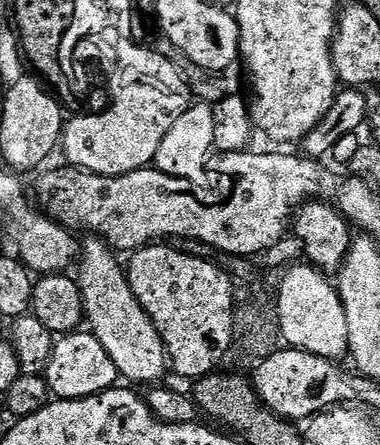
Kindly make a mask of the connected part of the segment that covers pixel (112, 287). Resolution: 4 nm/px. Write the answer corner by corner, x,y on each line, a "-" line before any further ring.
96,236
86,237
79,250
75,277
85,305
85,317
91,333
107,348
107,356
115,360
115,368
122,379
129,382
157,384
167,374
165,345
143,304
129,286
126,267
117,263
118,255
109,243

